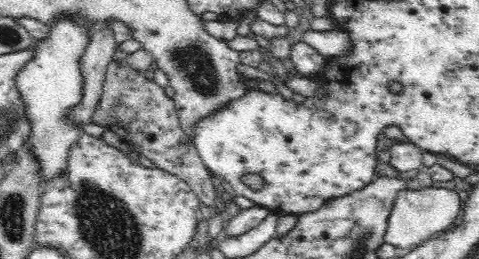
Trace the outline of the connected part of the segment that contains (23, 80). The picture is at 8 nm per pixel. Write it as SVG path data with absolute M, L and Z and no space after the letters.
M59 20L50 25L48 37L35 42L34 57L20 68L16 84L30 122L27 139L34 156L40 162L41 178L61 174L67 165L67 147L75 142L82 126L65 121L65 111L73 106L81 96L82 78L77 64L77 57L83 52L90 31L88 23L74 23L70 20Z

